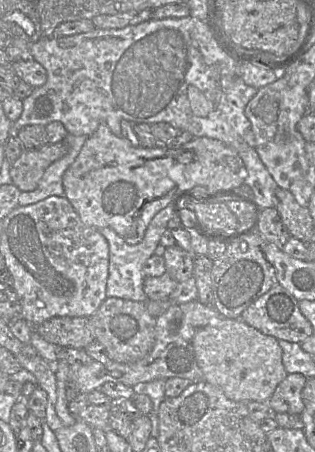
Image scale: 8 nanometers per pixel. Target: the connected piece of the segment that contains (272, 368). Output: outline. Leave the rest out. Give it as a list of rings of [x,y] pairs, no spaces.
[[[219,317],[196,331],[192,339],[202,380],[221,390],[236,402],[268,402],[287,372],[277,339],[265,335],[239,319]]]

